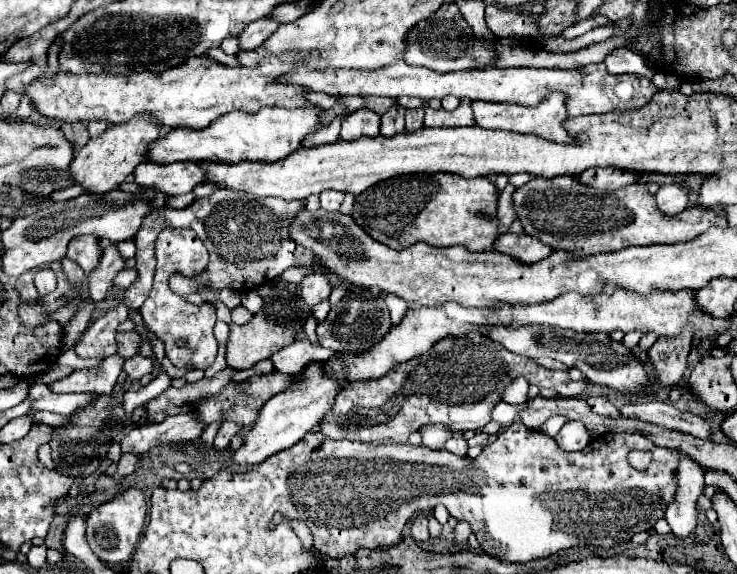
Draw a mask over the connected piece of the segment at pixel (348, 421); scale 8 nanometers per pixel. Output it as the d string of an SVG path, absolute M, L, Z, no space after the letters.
M469 332L467 336L447 336L445 340L439 340L433 348L429 348L429 352L397 364L391 372L387 372L381 378L357 380L355 384L345 388L341 396L337 396L337 406L333 406L333 412L325 416L325 420L321 422L321 432L325 432L325 436L333 436L335 440L341 438L361 442L395 440L397 444L405 444L411 432L417 432L421 426L427 424L445 424L453 432L479 430L491 420L491 410L495 408L495 404L501 402L503 390L517 376L527 378L529 384L535 384L539 388L551 388L559 396L579 396L585 384L565 382L567 378L565 370L547 370L527 356L515 356L513 352L501 348L501 344L489 340L489 336L483 336L481 332Z

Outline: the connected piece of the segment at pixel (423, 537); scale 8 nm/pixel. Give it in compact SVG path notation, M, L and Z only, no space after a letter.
M417 516L411 524L411 536L417 540L417 542L427 542L431 536L429 536L429 530L427 530L427 516Z

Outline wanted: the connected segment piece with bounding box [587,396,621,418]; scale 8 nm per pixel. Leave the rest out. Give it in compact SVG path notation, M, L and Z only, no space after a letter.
M597 396L597 398L587 398L589 406L597 412L597 414L603 414L603 416L611 416L611 418L619 418L619 410L605 398L605 396Z

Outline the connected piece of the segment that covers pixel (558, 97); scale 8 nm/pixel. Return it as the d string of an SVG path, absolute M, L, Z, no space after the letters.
M551 92L545 96L539 106L521 106L521 104L493 104L493 102L473 102L473 112L477 126L491 128L491 130L507 130L507 132L519 132L519 134L535 134L541 138L547 138L551 142L563 142L563 144L577 144L577 138L569 136L569 132L563 128L563 122L569 118L565 108L565 94Z

